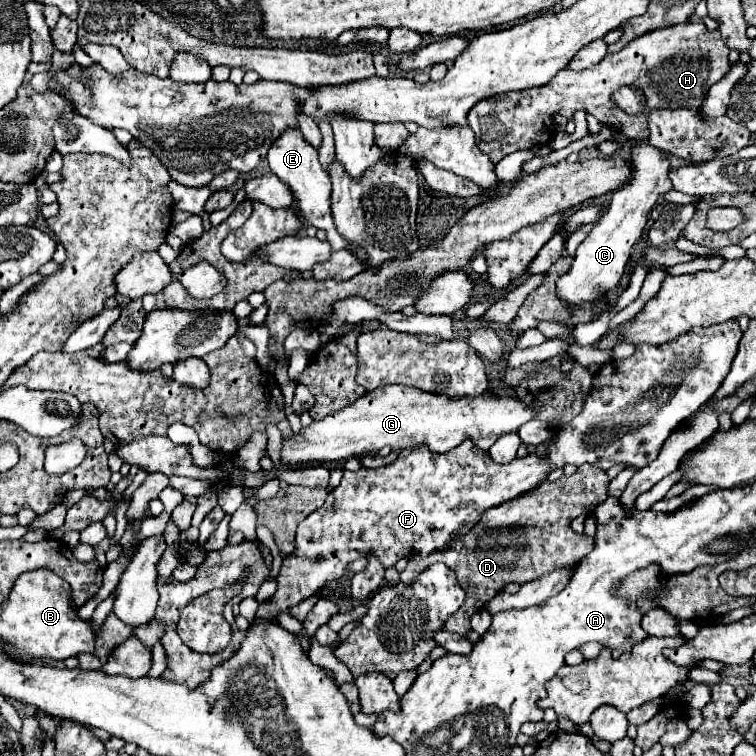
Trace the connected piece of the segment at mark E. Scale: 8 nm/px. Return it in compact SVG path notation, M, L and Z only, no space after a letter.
M288 129L286 133L282 133L282 137L278 137L278 141L274 141L274 145L270 145L266 159L268 159L272 173L278 175L282 181L286 181L286 185L292 189L292 193L296 197L294 203L300 209L304 221L314 225L316 229L325 230L327 241L333 250L347 248L348 241L337 232L332 213L330 213L330 175L322 169L322 165L318 161L318 151L312 145L308 145L308 141L302 137L300 129Z

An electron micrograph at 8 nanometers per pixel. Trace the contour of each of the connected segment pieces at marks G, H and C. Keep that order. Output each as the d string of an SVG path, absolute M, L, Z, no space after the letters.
M386 385L378 387L376 391L360 397L354 405L348 405L346 409L340 409L338 413L332 413L324 417L322 421L314 421L310 427L304 429L304 435L296 435L292 439L284 441L282 457L284 463L290 465L300 465L308 461L340 461L340 459L350 459L350 457L360 457L370 451L378 451L386 445L390 445L394 451L402 451L406 447L414 447L418 443L424 443L430 447L434 453L446 453L454 449L458 443L464 439L474 441L480 449L490 449L494 441L504 435L504 433L518 433L520 425L534 419L534 411L526 407L518 397L512 395L496 395L486 389L482 397L446 397L438 393L426 393L422 389L414 387L404 387L404 385Z
M674 25L672 29L660 29L630 41L622 51L608 53L598 65L582 71L562 69L556 73L548 85L528 91L512 93L512 99L506 97L488 97L476 103L468 113L468 127L476 135L478 149L494 161L494 165L506 155L520 149L534 149L546 145L552 129L552 115L562 113L566 119L572 119L576 109L584 109L594 115L600 123L618 129L632 143L646 141L646 115L626 115L616 101L612 99L614 91L620 87L640 89L646 97L648 109L676 109L688 107L698 109L706 99L710 85L718 83L730 69L728 49L718 31L700 33L694 25Z
M636 143L630 151L630 181L614 191L612 203L606 215L600 217L598 225L590 231L590 235L580 243L576 249L576 257L572 263L572 269L558 279L556 291L562 301L568 303L594 303L602 295L614 291L624 275L624 267L630 259L630 251L634 243L642 237L642 231L648 221L648 213L654 209L660 195L672 189L668 171L670 161L664 151L654 149L650 143Z

